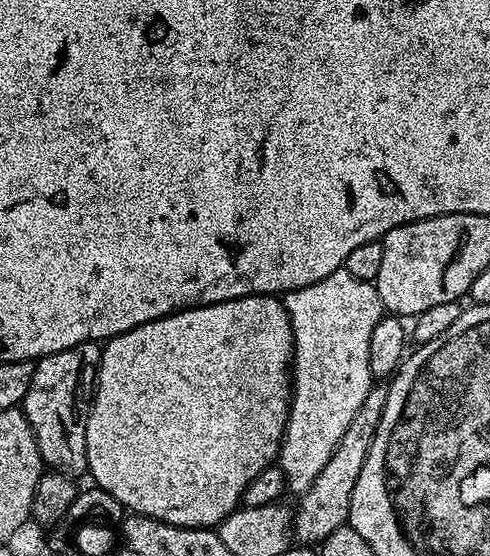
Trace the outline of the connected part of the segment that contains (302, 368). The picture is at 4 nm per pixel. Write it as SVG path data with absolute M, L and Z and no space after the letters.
M347 269L333 271L333 275L325 275L321 283L309 283L309 287L295 289L282 298L283 305L287 309L287 315L291 320L291 339L293 342L293 388L291 390L291 410L287 416L287 430L283 432L283 442L279 448L277 464L282 472L283 480L287 482L288 490L295 495L302 495L311 488L311 484L325 471L333 451L337 451L337 443L341 443L341 435L349 431L349 423L353 423L353 415L361 408L361 403L365 403L365 395L369 395L373 384L371 368L369 367L369 339L373 336L373 327L385 316L385 310L381 299L377 295L374 284L370 281L357 279L357 275L349 275Z

